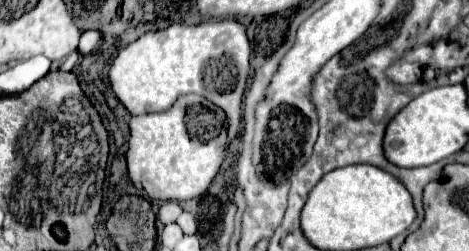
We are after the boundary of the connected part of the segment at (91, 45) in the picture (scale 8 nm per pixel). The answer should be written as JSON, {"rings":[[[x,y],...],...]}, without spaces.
{"rings":[[[98,30],[82,32],[82,36],[80,36],[80,44],[78,44],[78,52],[84,54],[84,56],[88,56],[88,54],[92,54],[92,52],[100,46],[100,42],[102,42],[102,34],[100,34]]]}

